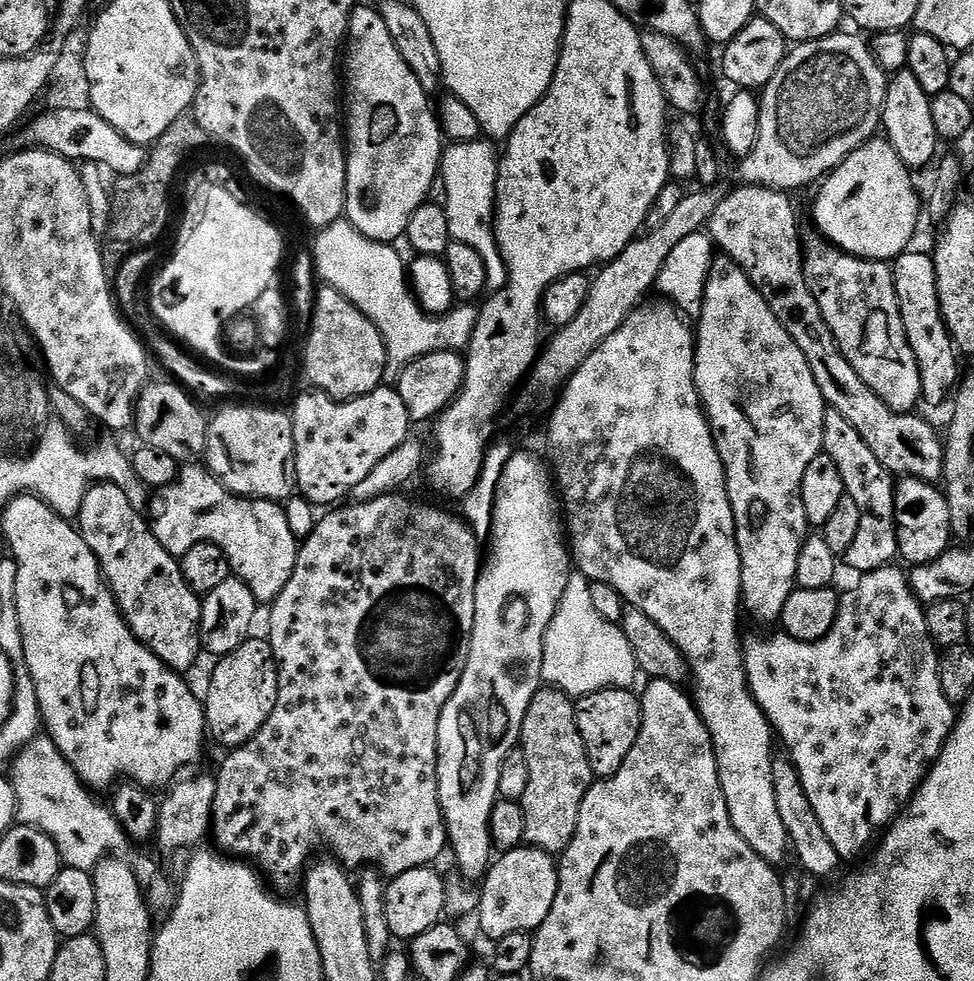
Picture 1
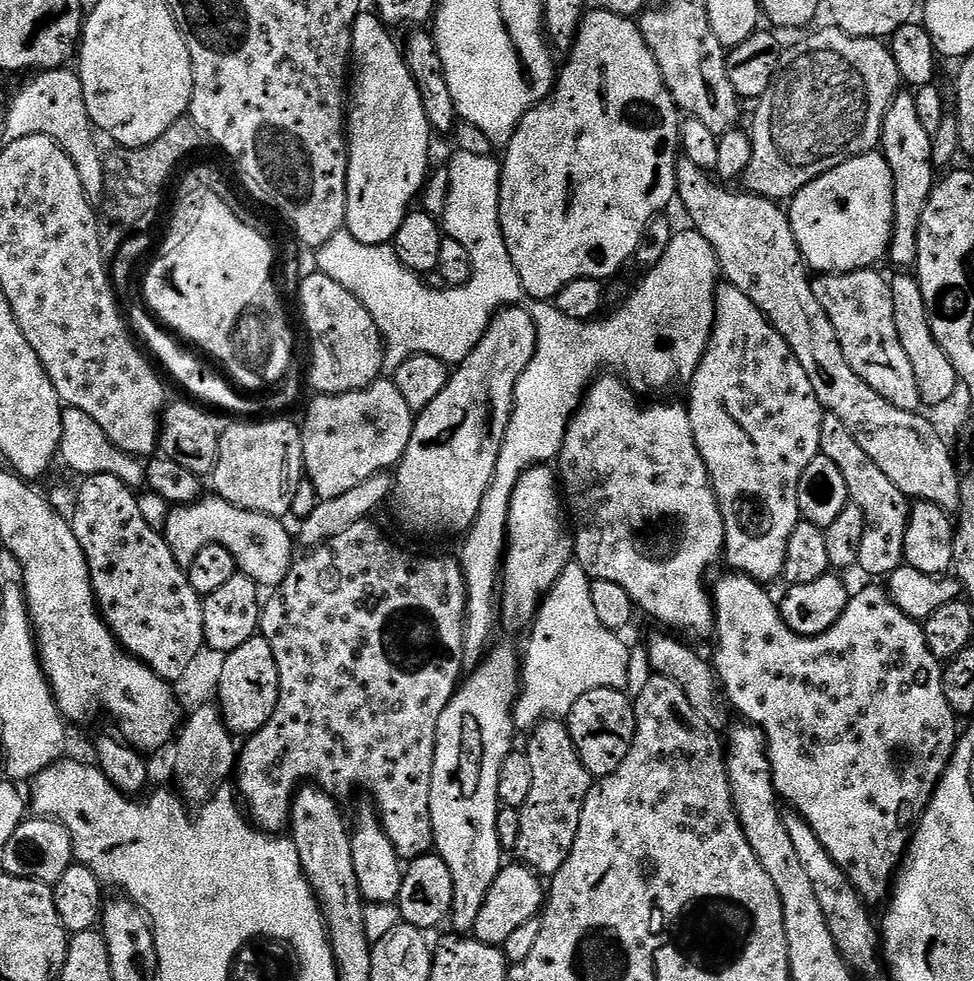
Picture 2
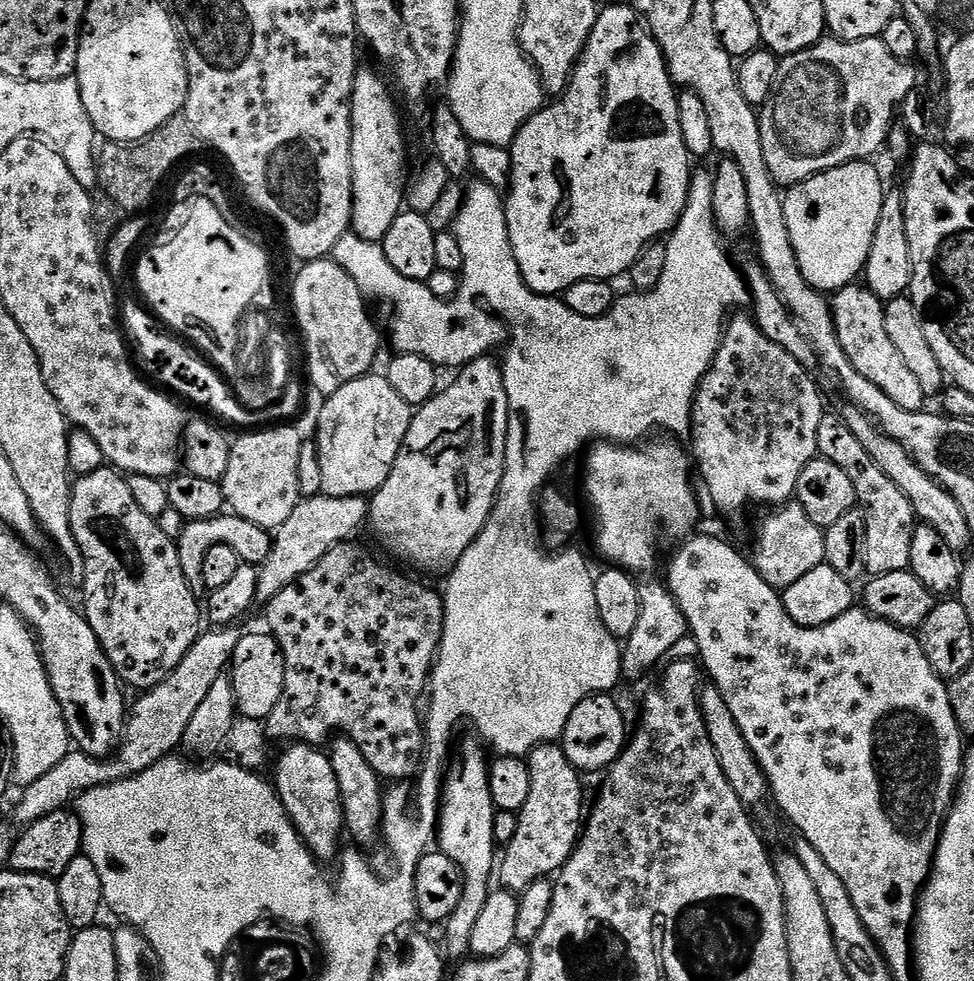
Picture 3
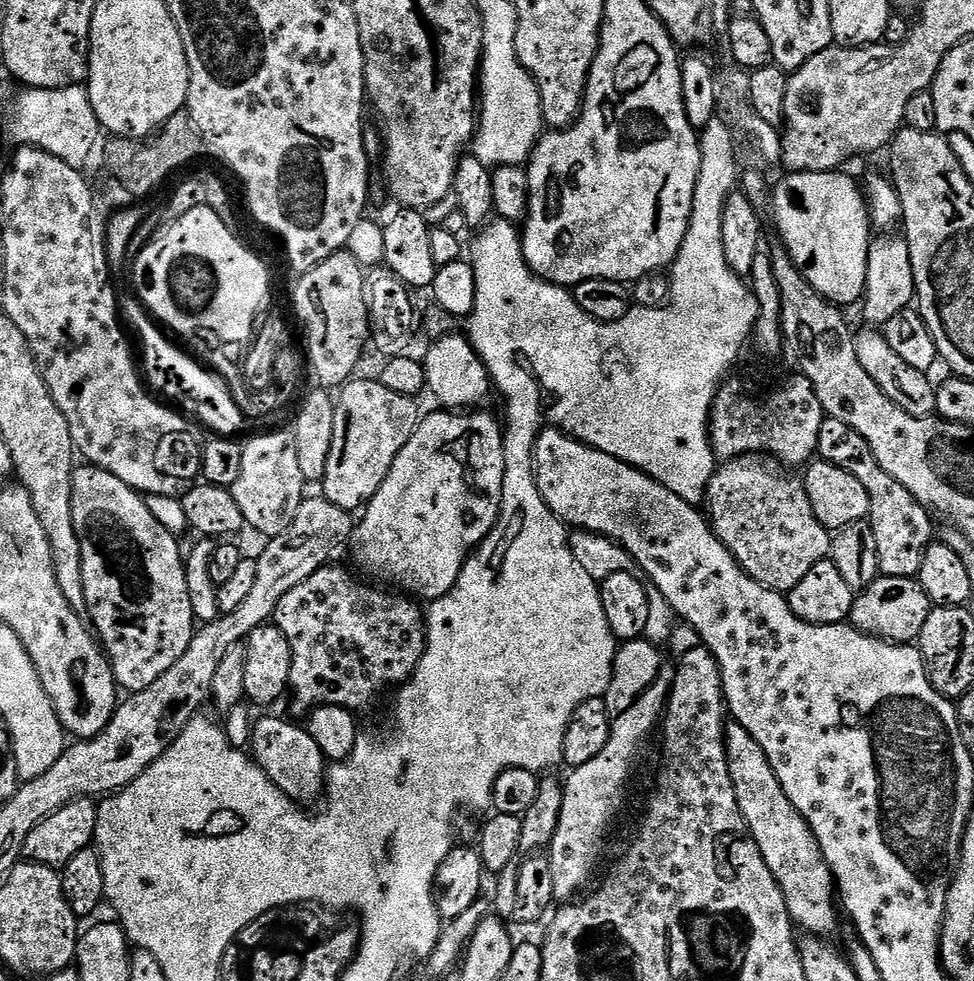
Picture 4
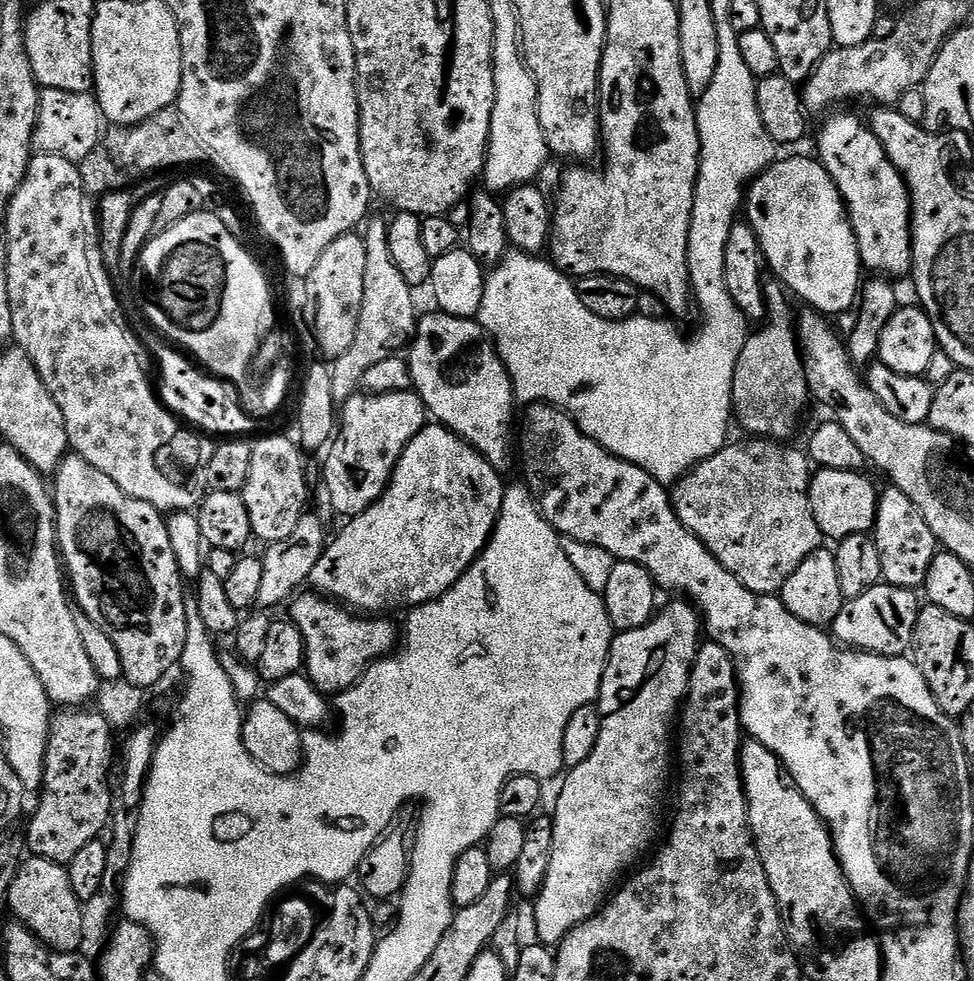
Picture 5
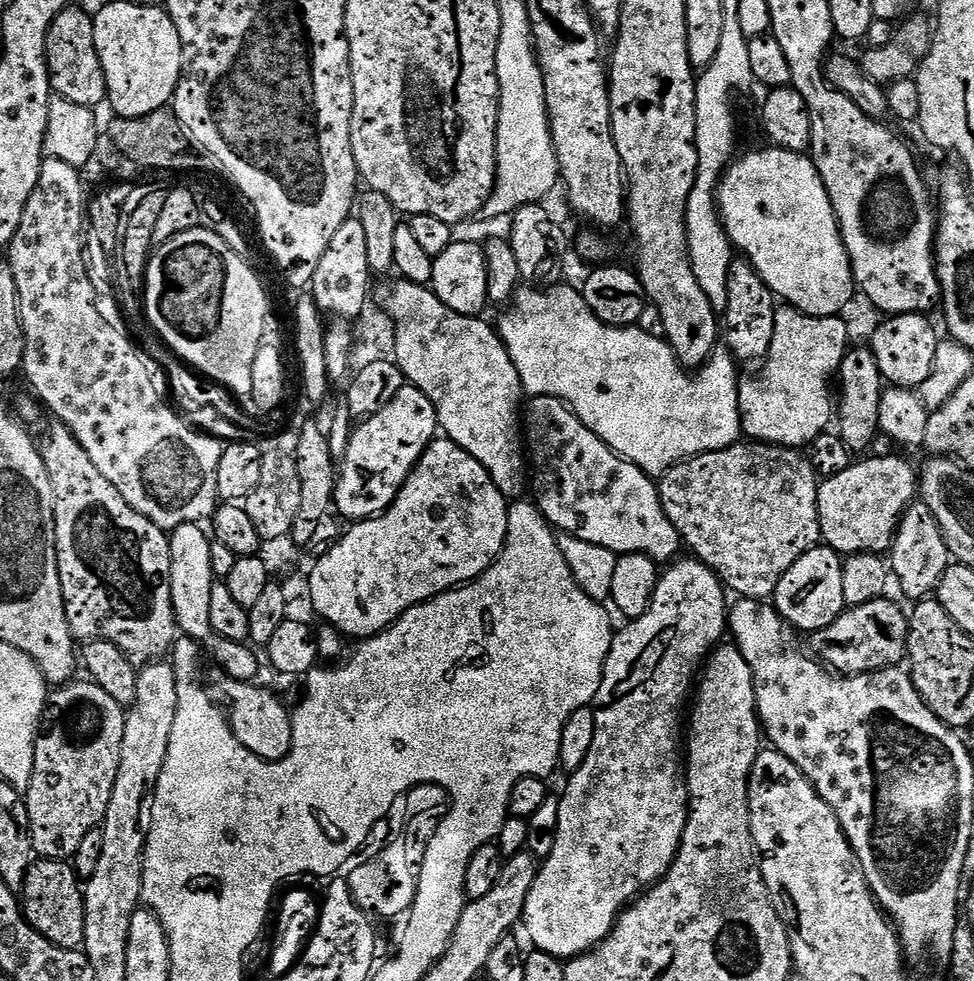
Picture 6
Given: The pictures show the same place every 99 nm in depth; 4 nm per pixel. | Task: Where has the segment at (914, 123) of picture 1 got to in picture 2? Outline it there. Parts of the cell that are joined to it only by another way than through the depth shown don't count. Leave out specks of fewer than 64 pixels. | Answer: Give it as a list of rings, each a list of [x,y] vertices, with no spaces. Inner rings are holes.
[[[911,91],[897,92],[886,110],[880,148],[894,178],[894,222],[887,259],[893,260],[900,267],[897,269],[908,270],[915,265],[918,258],[918,230],[922,222],[922,210],[926,210],[926,202],[938,179],[932,166],[932,133],[922,127],[916,98]]]

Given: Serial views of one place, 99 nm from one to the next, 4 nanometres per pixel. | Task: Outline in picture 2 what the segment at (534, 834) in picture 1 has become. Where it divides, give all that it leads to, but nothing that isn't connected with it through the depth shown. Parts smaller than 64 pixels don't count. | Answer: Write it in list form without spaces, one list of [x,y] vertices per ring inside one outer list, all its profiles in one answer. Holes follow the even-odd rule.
[[[545,718],[527,733],[526,751],[530,758],[530,770],[534,777],[534,786],[530,786],[530,795],[519,809],[521,822],[518,842],[514,849],[515,857],[527,865],[532,871],[542,876],[553,876],[565,864],[573,849],[578,834],[578,822],[582,818],[582,806],[592,789],[594,777],[582,766],[582,758],[578,758],[578,750],[574,750],[574,742],[568,733],[567,723],[560,718]]]

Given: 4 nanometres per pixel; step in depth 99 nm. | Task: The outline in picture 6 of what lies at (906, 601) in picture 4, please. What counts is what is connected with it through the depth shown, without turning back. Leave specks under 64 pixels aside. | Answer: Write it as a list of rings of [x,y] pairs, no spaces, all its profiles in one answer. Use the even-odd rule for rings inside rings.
[[[881,598],[853,608],[845,607],[844,613],[834,623],[811,633],[811,655],[824,667],[846,676],[903,665],[908,654],[908,616],[888,599]]]

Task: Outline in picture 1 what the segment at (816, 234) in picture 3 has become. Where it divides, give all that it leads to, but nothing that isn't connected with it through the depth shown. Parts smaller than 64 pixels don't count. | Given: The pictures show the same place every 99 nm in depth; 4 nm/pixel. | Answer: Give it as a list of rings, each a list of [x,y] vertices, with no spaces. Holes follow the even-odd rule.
[[[873,138],[866,141],[858,150],[854,150],[845,158],[833,172],[828,173],[819,185],[820,193],[816,196],[816,228],[815,231],[823,236],[828,243],[840,248],[843,252],[849,252],[852,256],[861,256],[867,260],[882,260],[885,262],[895,261],[896,257],[901,256],[903,252],[909,251],[912,235],[916,232],[916,223],[919,222],[920,216],[922,220],[922,200],[916,197],[916,188],[912,185],[913,173],[902,162],[902,158],[898,158],[898,154],[894,154],[894,150],[889,146],[888,141],[883,138]]]

